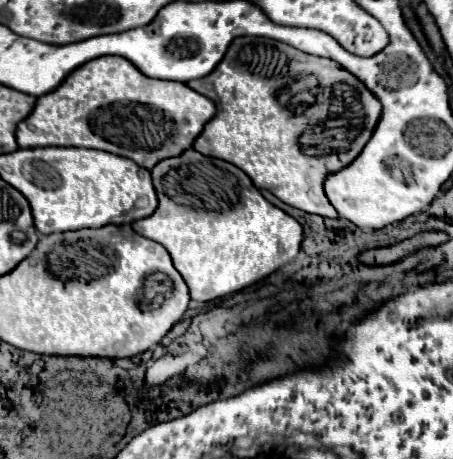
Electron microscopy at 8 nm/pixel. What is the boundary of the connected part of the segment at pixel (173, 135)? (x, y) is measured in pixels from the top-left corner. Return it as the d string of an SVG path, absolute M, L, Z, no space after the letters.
M100 57L74 69L58 89L42 95L36 101L36 107L30 113L30 117L26 117L18 125L16 139L18 145L24 149L50 147L50 145L100 149L106 153L132 159L134 163L150 171L162 159L178 157L180 153L190 149L194 139L204 129L204 125L214 117L214 113L216 113L216 105L212 105L208 97L188 89L188 85L184 83L150 79L142 75L132 63L128 63L128 59L122 57Z

